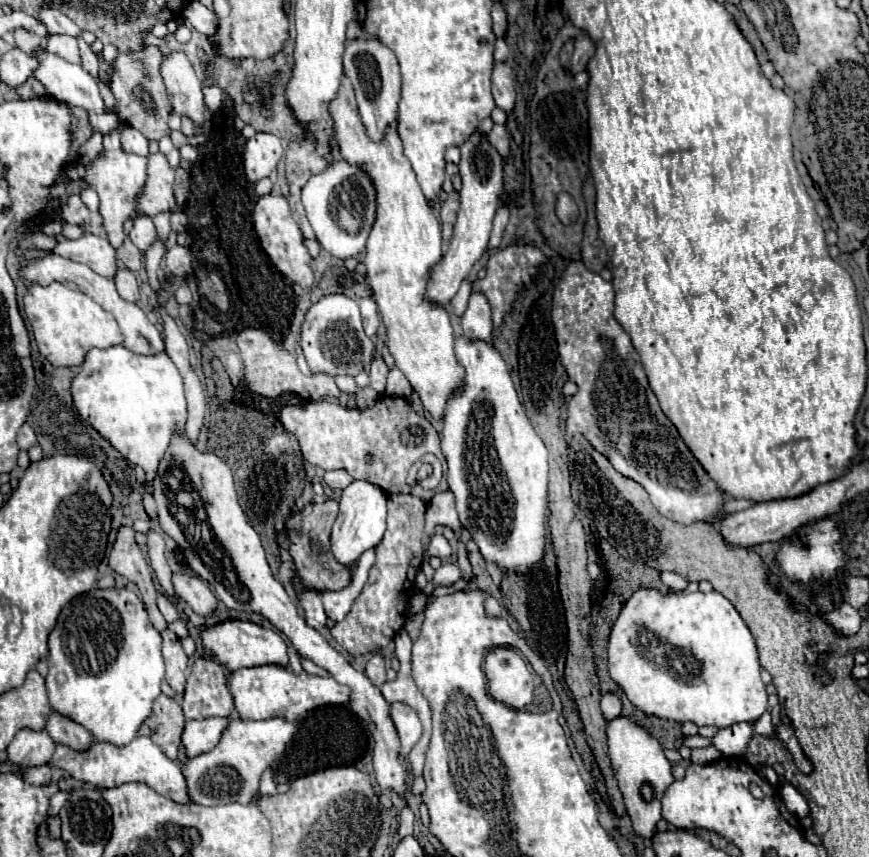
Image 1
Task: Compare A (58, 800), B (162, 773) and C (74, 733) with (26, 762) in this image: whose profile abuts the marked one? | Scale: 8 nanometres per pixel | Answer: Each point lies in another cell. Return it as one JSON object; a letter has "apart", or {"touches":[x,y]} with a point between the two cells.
{"A":"apart","B":{"touches":[52,754]},"C":{"touches":[50,737]}}

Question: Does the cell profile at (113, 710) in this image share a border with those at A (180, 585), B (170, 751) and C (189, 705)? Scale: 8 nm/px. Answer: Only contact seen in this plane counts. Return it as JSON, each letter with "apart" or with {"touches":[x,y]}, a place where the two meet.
{"A":"apart","B":{"touches":[152,708]},"C":"apart"}

